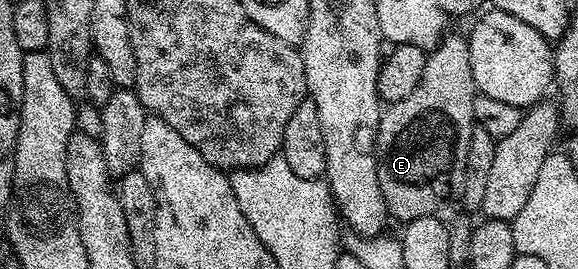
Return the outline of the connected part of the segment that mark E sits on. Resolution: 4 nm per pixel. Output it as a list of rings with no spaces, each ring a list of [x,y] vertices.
[[[450,32],[441,38],[437,48],[432,50],[425,58],[425,66],[423,67],[423,76],[419,79],[415,91],[411,91],[411,95],[407,95],[407,99],[399,99],[384,106],[381,114],[381,122],[377,128],[377,170],[379,171],[379,187],[383,187],[383,199],[387,203],[387,211],[390,218],[395,222],[404,223],[406,221],[414,221],[420,217],[432,217],[438,212],[440,205],[445,205],[449,200],[460,198],[463,191],[463,179],[467,175],[467,147],[471,147],[471,135],[475,118],[473,116],[473,99],[478,96],[477,85],[473,82],[473,72],[471,71],[471,55],[469,54],[469,42],[464,36],[461,37],[457,33]]]

